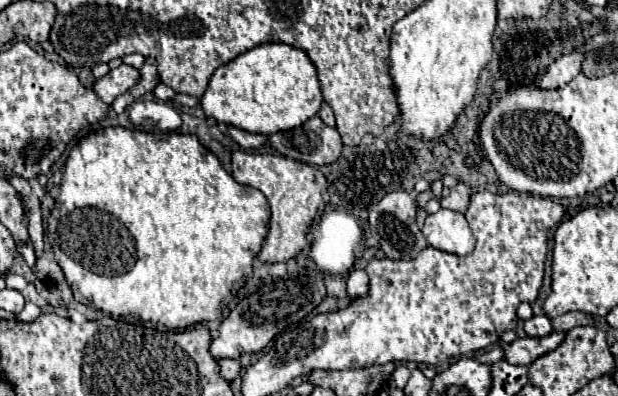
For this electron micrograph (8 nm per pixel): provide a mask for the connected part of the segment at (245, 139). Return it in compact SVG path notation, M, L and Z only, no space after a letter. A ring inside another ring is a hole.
M229 125L229 127L227 127L227 133L229 133L229 137L231 137L233 141L237 141L237 143L239 143L241 147L245 147L245 149L255 149L255 147L261 147L261 145L267 141L267 137L265 137L265 135L247 133L247 131L237 129L237 127L233 127L233 125Z

